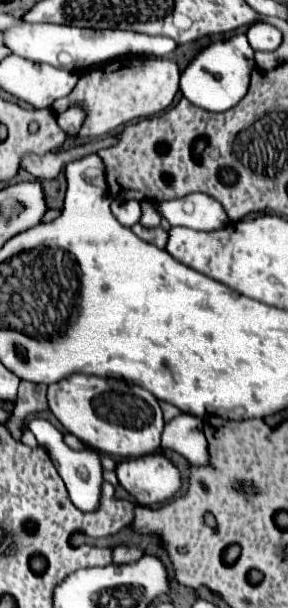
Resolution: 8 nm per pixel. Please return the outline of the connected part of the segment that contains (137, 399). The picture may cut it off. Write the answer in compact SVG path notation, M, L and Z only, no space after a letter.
M72 374L48 386L48 404L60 424L84 444L110 456L144 456L160 446L164 428L158 400L126 380Z

